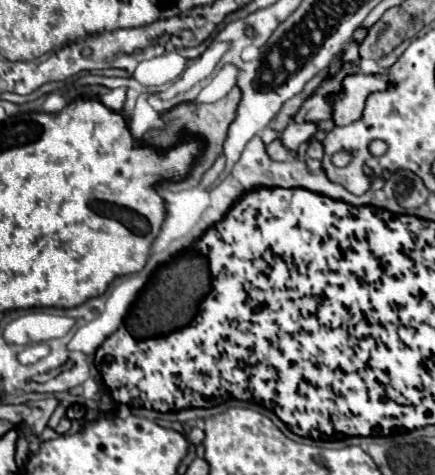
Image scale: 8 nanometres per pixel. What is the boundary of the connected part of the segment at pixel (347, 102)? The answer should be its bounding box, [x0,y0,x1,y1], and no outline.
[330,73,388,125]

